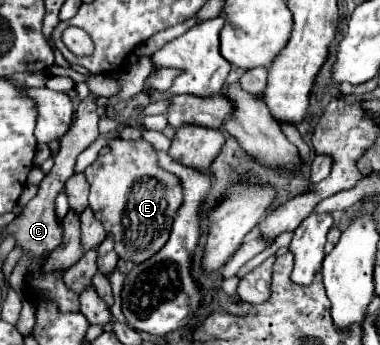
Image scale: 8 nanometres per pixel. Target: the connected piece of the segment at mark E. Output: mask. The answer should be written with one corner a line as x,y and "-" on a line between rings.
116,138
108,144
108,148
110,152
98,156
98,160
84,172
90,184
88,202
106,232
114,236
118,256
142,262
166,244
174,216
182,204
182,186
174,174
158,166
156,150
144,138

